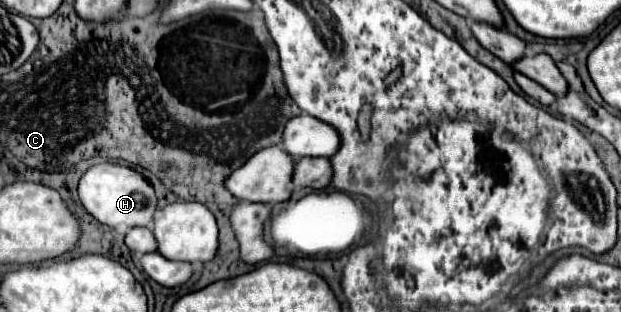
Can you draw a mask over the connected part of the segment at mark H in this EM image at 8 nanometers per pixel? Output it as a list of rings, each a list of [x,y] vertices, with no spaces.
[[[117,163],[93,165],[79,181],[79,197],[85,205],[85,209],[103,225],[135,227],[125,237],[125,245],[133,253],[157,251],[157,239],[147,229],[147,225],[151,225],[155,209],[157,209],[157,195],[155,195],[153,185],[141,173],[137,173],[131,167],[117,165]]]

